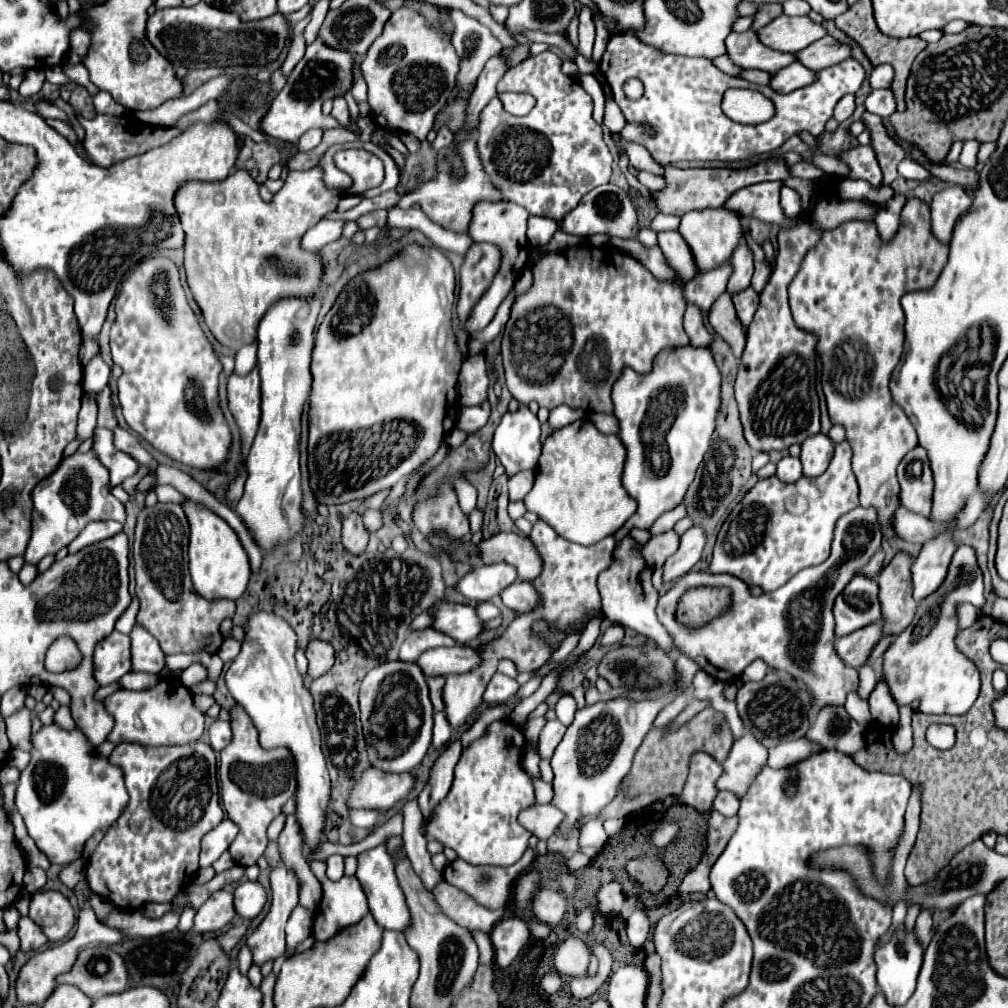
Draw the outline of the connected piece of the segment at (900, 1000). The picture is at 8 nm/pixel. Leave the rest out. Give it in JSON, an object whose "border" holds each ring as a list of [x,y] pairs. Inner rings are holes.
{"border":[[[905,929],[897,931],[885,947],[877,947],[875,963],[877,963],[877,983],[879,983],[879,989],[885,995],[887,1003],[897,1005],[897,1007],[905,1005],[911,999],[911,995],[915,993],[917,977],[919,977],[921,963],[923,963],[923,949],[921,949],[919,941],[915,939],[915,935],[907,933]]]}

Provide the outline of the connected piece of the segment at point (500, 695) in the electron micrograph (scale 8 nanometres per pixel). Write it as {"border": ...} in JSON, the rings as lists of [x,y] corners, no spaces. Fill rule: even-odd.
{"border":[[[495,673],[487,685],[487,691],[483,695],[483,701],[487,705],[497,705],[497,703],[505,703],[507,699],[511,699],[515,693],[519,691],[519,683],[511,677],[505,677],[501,673]]]}

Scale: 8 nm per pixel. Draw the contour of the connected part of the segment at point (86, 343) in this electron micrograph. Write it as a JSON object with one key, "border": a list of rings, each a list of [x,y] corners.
{"border":[[[85,337],[83,343],[81,343],[81,349],[79,349],[79,361],[81,361],[81,365],[89,363],[91,357],[95,357],[97,353],[99,353],[99,341],[91,339],[91,337]]]}

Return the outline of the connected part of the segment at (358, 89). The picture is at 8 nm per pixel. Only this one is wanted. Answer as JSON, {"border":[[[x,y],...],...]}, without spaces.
{"border":[[[355,67],[355,77],[353,77],[353,89],[351,89],[351,93],[353,93],[355,101],[363,101],[367,97],[367,85],[365,85],[363,75],[359,73],[359,67]]]}

